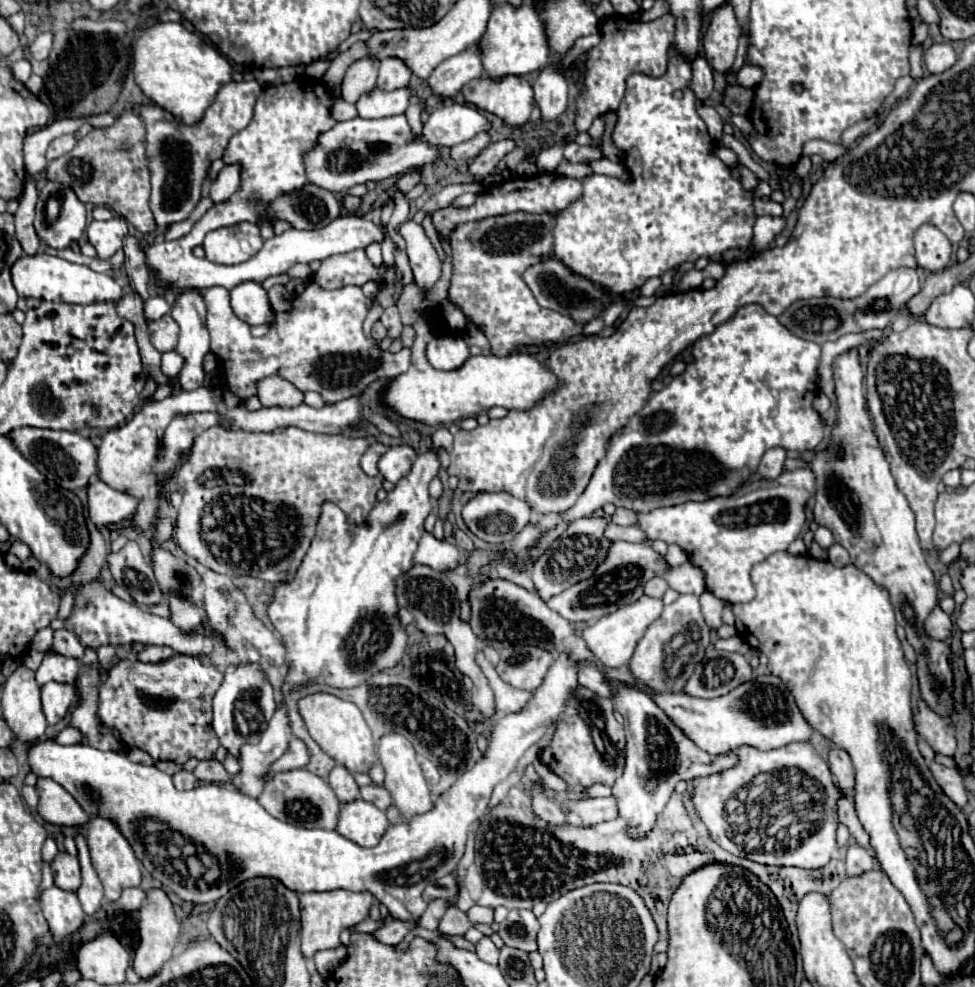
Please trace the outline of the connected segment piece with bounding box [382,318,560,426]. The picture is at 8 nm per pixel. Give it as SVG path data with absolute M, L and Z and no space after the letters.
M418 318L413 324L415 340L411 347L412 360L410 370L392 380L384 390L382 402L392 406L404 418L424 422L424 424L448 424L460 418L478 416L480 412L490 410L492 406L504 406L508 410L530 410L544 396L550 396L558 390L558 376L544 364L538 362L532 354L512 354L512 356L470 356L462 368L454 372L434 370L426 360L426 345L434 337L425 318Z

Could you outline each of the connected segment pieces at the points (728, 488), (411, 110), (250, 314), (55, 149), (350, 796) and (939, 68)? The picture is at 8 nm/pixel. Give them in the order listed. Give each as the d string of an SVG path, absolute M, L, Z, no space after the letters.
M750 304L744 306L742 310L738 310L738 314L734 318L730 318L728 322L724 322L722 326L718 326L712 334L702 336L698 342L694 342L694 362L686 366L684 374L676 376L672 380L672 384L664 386L660 392L652 392L650 400L646 402L646 406L632 418L632 422L628 426L624 426L622 430L618 430L612 438L610 438L610 446L606 452L606 458L596 466L594 476L588 484L588 488L584 490L584 494L578 498L578 502L562 516L566 522L574 522L578 518L590 516L596 510L600 510L606 502L612 502L614 506L620 508L628 508L634 512L652 512L656 508L662 506L676 506L676 504L684 504L688 500L710 500L716 496L730 496L738 486L742 486L744 482L748 482L750 476L756 474L756 468L760 464L762 454L768 448L784 448L784 450L812 450L818 448L818 444L822 444L824 440L824 422L820 418L820 414L814 410L812 402L818 394L818 364L820 364L820 346L816 342L810 340L802 340L796 334L792 334L788 328L784 328L776 316L770 316L766 310L762 310L762 306L758 304Z
M420 101L411 102L408 106L405 115L412 128L414 137L422 137L423 123L421 121L422 104Z
M242 282L234 290L230 290L230 298L234 314L246 324L272 326L276 322L276 314L270 306L268 292L262 288L262 284Z
M66 134L66 136L60 136L56 138L50 146L48 146L48 152L46 152L46 158L48 160L54 160L54 158L60 158L64 154L68 154L74 146L78 144L78 138L76 134Z
M340 764L334 766L328 776L328 782L340 802L352 802L354 798L360 798L360 788L358 788L354 776L344 766L340 766Z
M932 44L924 52L924 62L930 74L940 74L940 72L946 72L950 66L954 66L956 52L950 44Z

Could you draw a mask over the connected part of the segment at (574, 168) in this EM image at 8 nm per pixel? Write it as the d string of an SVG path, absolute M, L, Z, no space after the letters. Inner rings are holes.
M562 160L562 162L558 164L558 168L556 168L556 174L566 176L566 178L576 178L576 180L580 180L580 178L592 174L592 170L590 170L590 166L586 166L586 164L572 164L572 162L568 162L568 160Z

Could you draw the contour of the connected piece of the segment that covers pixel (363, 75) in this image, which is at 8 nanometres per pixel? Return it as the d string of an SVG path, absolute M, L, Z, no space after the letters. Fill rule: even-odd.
M364 56L360 60L354 60L344 76L342 82L342 98L350 104L354 104L358 100L358 94L362 94L362 90L370 90L370 86L376 86L376 76L378 76L378 58L372 56Z

